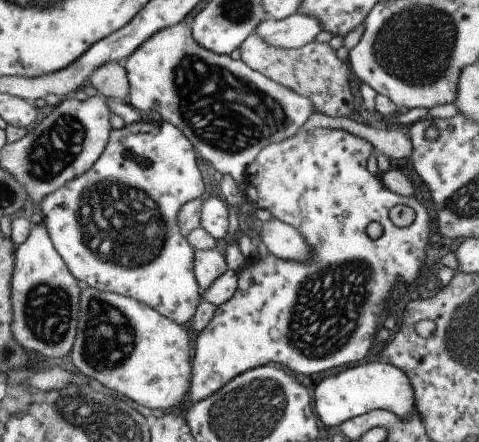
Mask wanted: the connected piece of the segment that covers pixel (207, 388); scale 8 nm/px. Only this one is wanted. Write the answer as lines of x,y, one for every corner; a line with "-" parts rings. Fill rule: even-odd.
301,127
293,137
285,139
279,143
271,143
265,149
261,149
259,155
253,159
253,163
247,165
244,175
245,193
247,199
255,209
265,209
274,218
283,219
287,225
291,225
301,232
303,239
307,239
311,251
313,251
313,259
307,263
297,263
297,261
283,261
279,257
268,253
265,257
259,253
251,260
245,260
245,264
237,271
237,291
235,295
227,303
223,303
221,307
217,307
211,323
198,333
198,338
195,345
195,354
193,355
193,371
191,371
191,387
187,397
187,404
201,401
213,395
215,391
219,391
223,385
229,383
231,379
245,373
245,371
254,367
261,367
265,363
279,363
285,365
287,369
291,369
295,375
303,373
303,375
317,375
317,373
325,373
325,371
335,371
339,367
347,367
347,365
355,365
361,363
368,353
373,349
373,339
377,335
377,331
381,327
386,309
391,307
397,293
397,277
405,279
407,287
415,288
419,283
420,278
424,275
424,267
426,266
426,249
431,238
431,227
434,223
431,222
430,213
424,205
415,196
403,196
385,189
380,175
374,175
367,169
367,161
369,157
376,153
376,149
366,139
361,136
356,136
350,131
334,128
315,128
311,130
-
395,205
408,205
415,211
415,221
406,227
397,227
389,218
389,211
-
377,222
382,227
382,234
377,239
372,239
367,234
367,227
370,223

